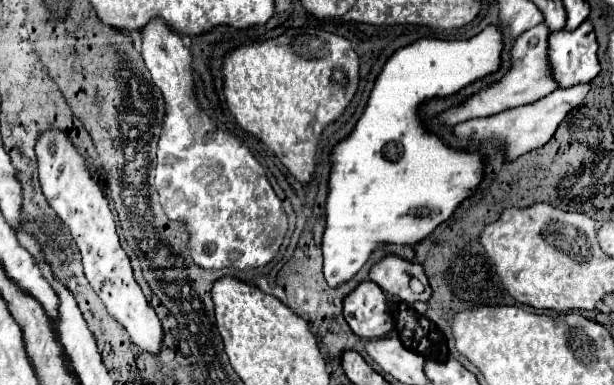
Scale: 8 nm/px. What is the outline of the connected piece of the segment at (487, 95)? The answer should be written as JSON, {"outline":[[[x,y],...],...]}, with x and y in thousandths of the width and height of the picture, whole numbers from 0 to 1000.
{"outline":[[[886,60],[850,86],[834,122],[831,174],[821,190],[821,200],[814,210],[782,231],[779,242],[765,247],[756,268],[720,288],[713,299],[713,314],[736,330],[736,325],[752,319],[752,314],[765,314],[765,309],[775,309],[775,304],[798,304],[798,299],[818,294],[824,283],[837,283],[837,278],[847,278],[847,273],[870,268],[870,262],[889,252],[893,242],[899,242],[906,231],[906,221],[902,221],[902,205],[896,200],[899,190],[896,190],[896,169],[893,169],[893,91],[896,86],[893,86]]]}

